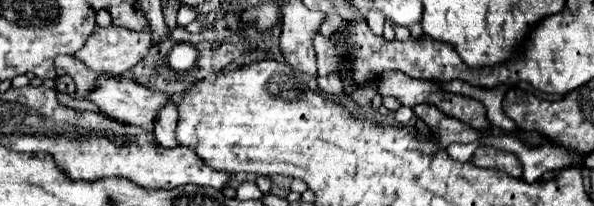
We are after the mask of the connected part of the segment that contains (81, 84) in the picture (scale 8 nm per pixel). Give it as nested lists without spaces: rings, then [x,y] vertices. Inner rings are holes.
[[[56,57],[56,65],[62,65],[66,69],[66,73],[74,79],[76,83],[76,97],[88,97],[88,93],[92,93],[92,89],[96,87],[96,81],[100,77],[108,77],[106,73],[98,73],[94,69],[88,69],[82,61],[74,59],[74,57]]]

